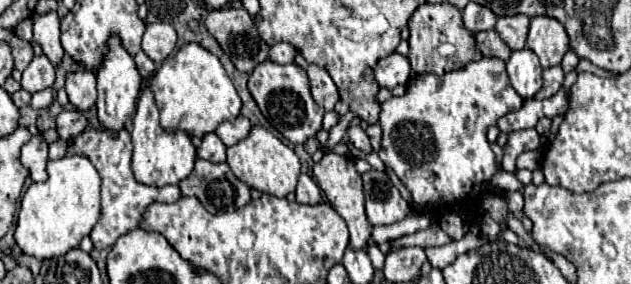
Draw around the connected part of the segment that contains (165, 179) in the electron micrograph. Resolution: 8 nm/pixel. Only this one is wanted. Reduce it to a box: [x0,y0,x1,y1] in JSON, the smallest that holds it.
[131,52,197,186]

